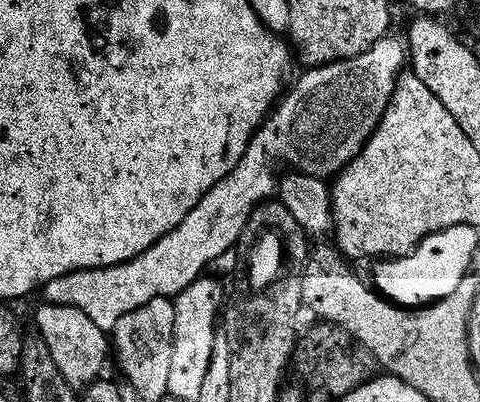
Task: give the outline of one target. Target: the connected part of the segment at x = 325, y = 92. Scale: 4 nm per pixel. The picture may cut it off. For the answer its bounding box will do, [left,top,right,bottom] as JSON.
[44,36,408,331]

